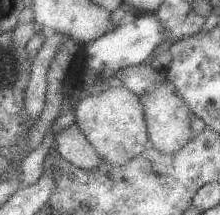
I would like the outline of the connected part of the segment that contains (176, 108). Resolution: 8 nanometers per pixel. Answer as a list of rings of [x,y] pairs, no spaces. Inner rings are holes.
[[[170,81],[167,84],[159,84],[155,90],[151,90],[149,94],[140,96],[145,105],[145,112],[148,116],[148,126],[152,144],[155,144],[159,150],[163,150],[168,154],[177,154],[181,148],[184,148],[192,142],[193,126],[191,119],[195,116],[191,104],[183,96],[178,94],[178,90]]]

